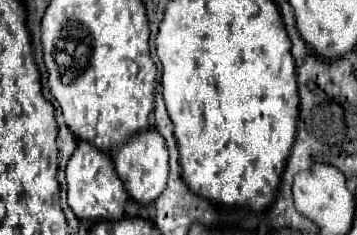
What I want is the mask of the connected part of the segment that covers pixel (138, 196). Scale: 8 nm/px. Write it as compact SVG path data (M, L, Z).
M145 129L139 135L133 135L127 143L123 143L115 155L115 173L123 181L129 197L139 205L153 203L161 193L163 187L167 187L167 175L169 175L169 153L165 139L155 133L153 129Z

